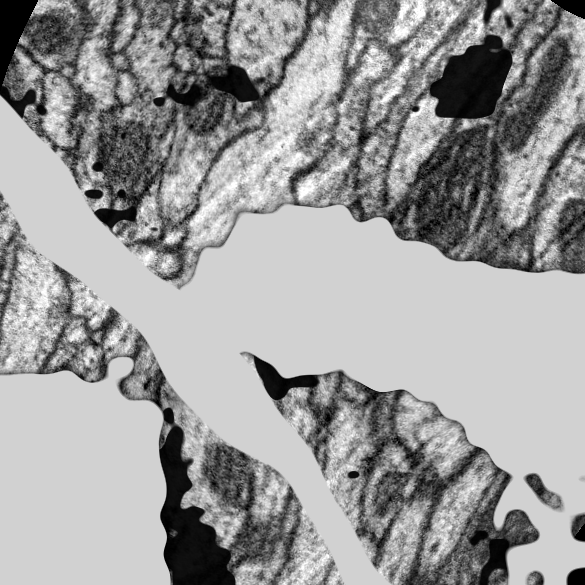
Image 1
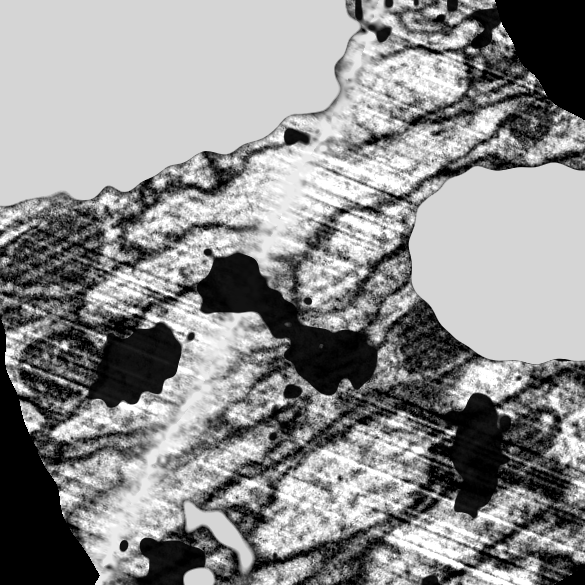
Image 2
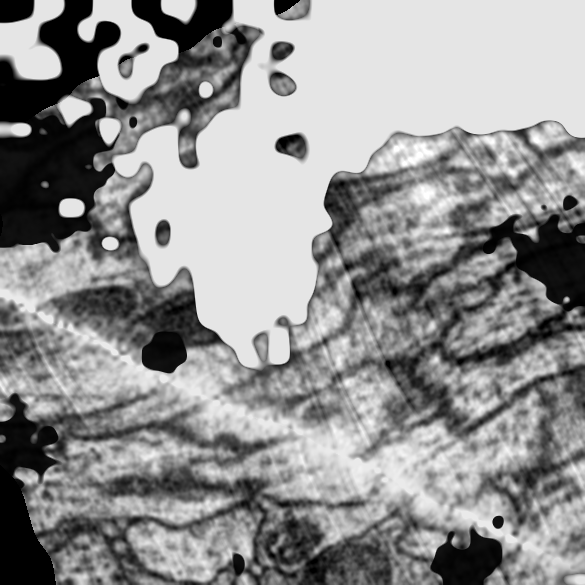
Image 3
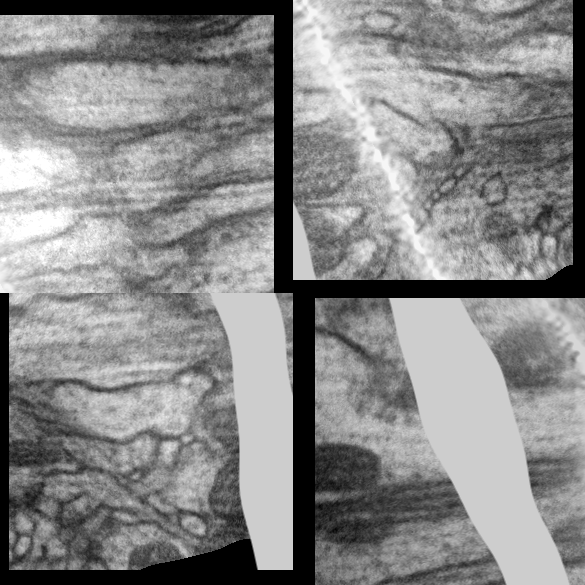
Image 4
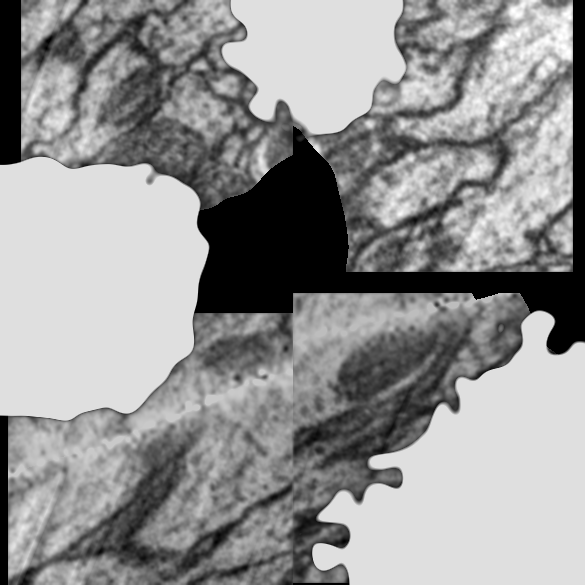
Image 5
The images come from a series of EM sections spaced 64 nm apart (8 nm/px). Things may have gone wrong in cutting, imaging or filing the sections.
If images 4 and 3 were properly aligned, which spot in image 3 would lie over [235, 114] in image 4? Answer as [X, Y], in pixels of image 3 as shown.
[526, 143]

